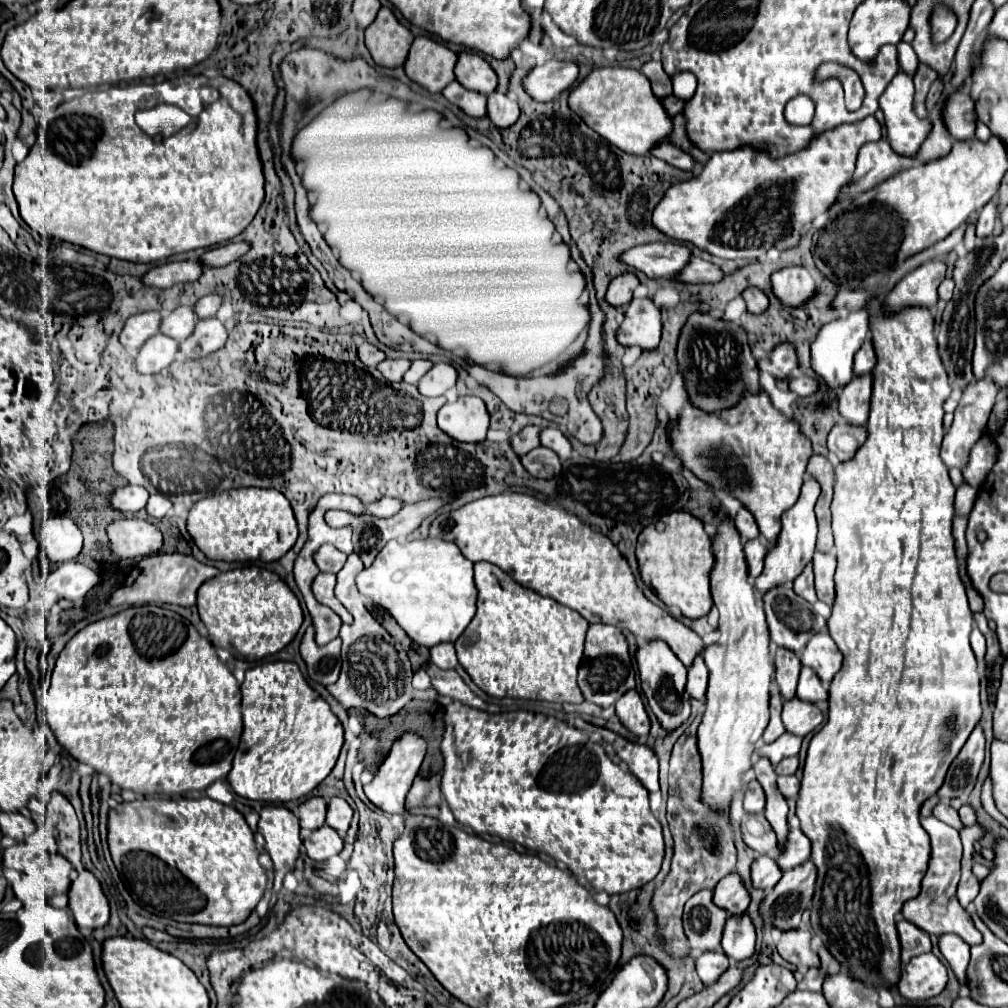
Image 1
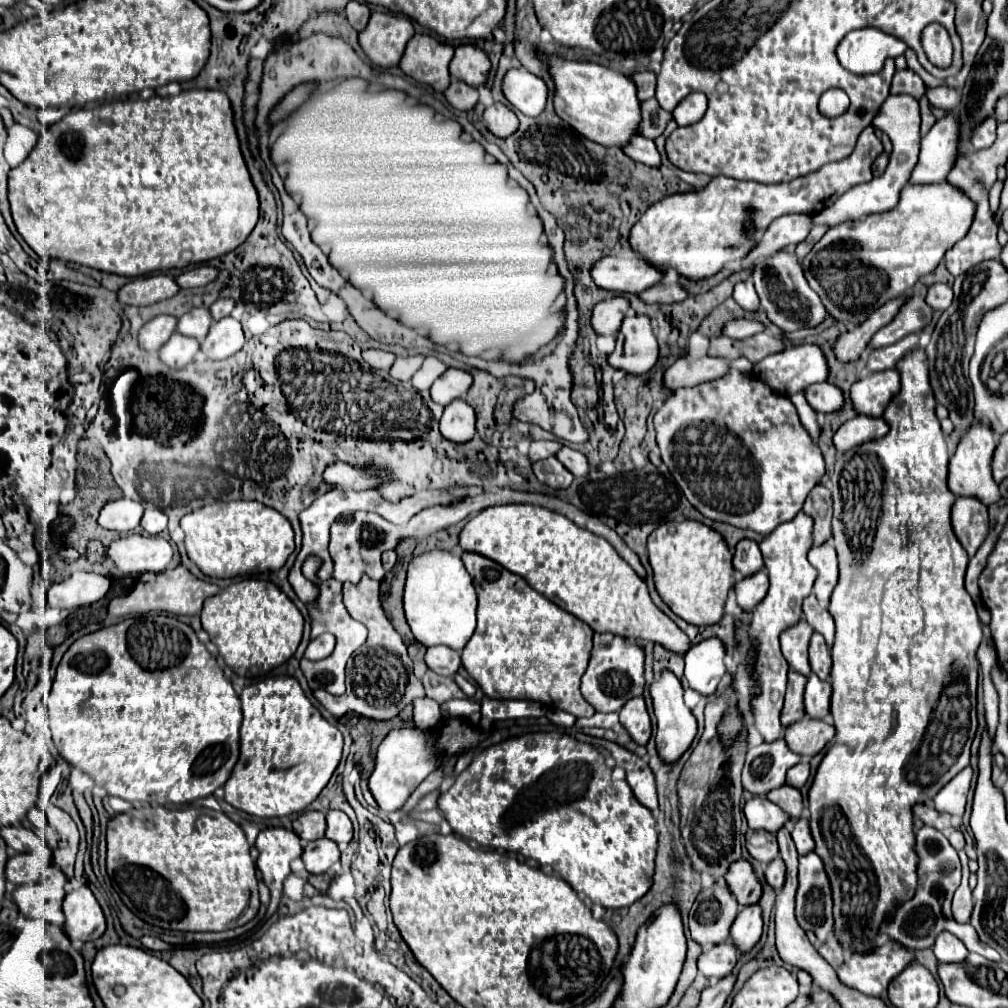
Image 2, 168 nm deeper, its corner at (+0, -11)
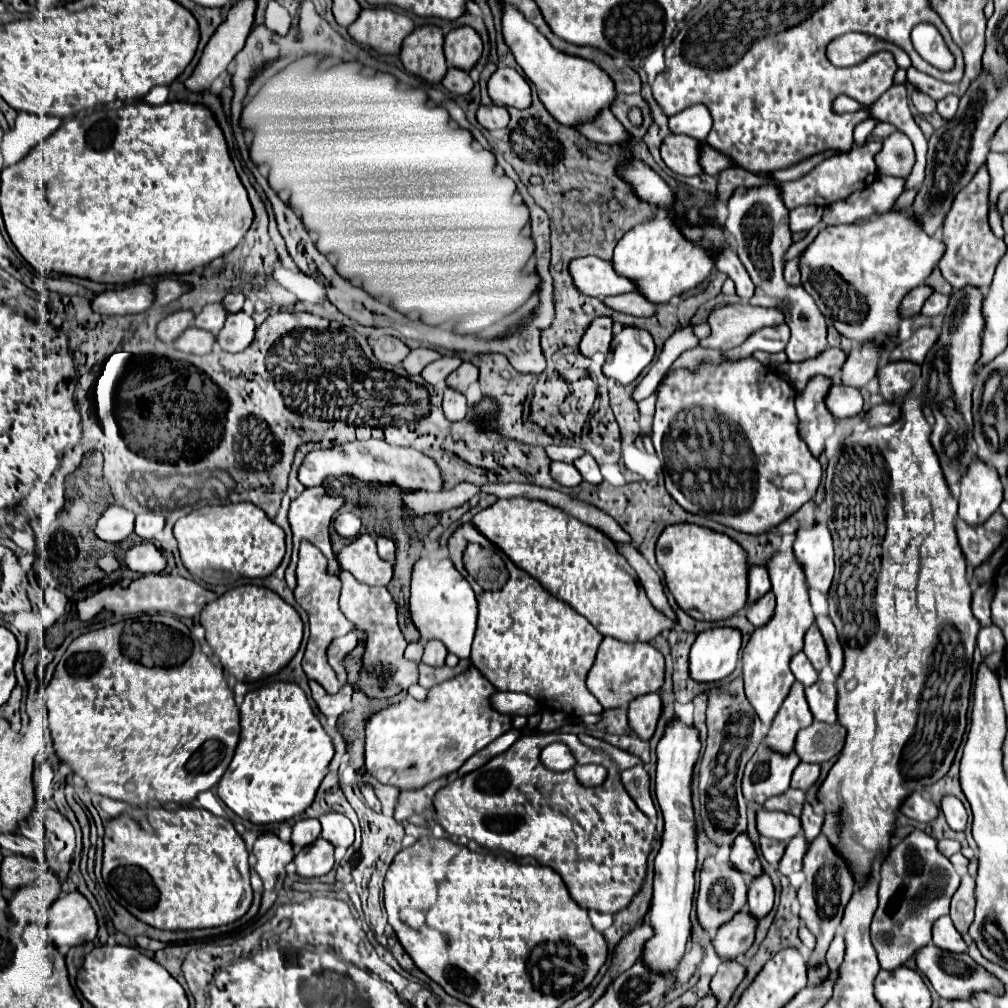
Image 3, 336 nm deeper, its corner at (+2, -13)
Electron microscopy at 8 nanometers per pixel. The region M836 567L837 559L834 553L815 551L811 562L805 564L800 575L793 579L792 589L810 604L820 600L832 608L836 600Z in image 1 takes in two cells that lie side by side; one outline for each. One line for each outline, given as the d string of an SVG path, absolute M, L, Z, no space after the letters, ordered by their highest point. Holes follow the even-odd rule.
M815 551L813 563L814 586L817 600L824 601L830 608L836 600L836 582L834 579L837 559L834 553L825 554Z
M808 562L800 575L793 579L792 589L799 597L806 599L810 604L817 601L817 595L814 586L813 563Z

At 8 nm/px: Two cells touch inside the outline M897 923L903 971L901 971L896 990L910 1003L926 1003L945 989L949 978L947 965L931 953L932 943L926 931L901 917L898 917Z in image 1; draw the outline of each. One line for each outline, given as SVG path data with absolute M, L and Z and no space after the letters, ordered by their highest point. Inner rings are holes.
M898 917L897 923L902 965L907 964L912 957L931 952L932 943L926 931L901 917Z
M931 952L912 957L902 968L896 990L910 1003L926 1003L948 982L947 965Z

